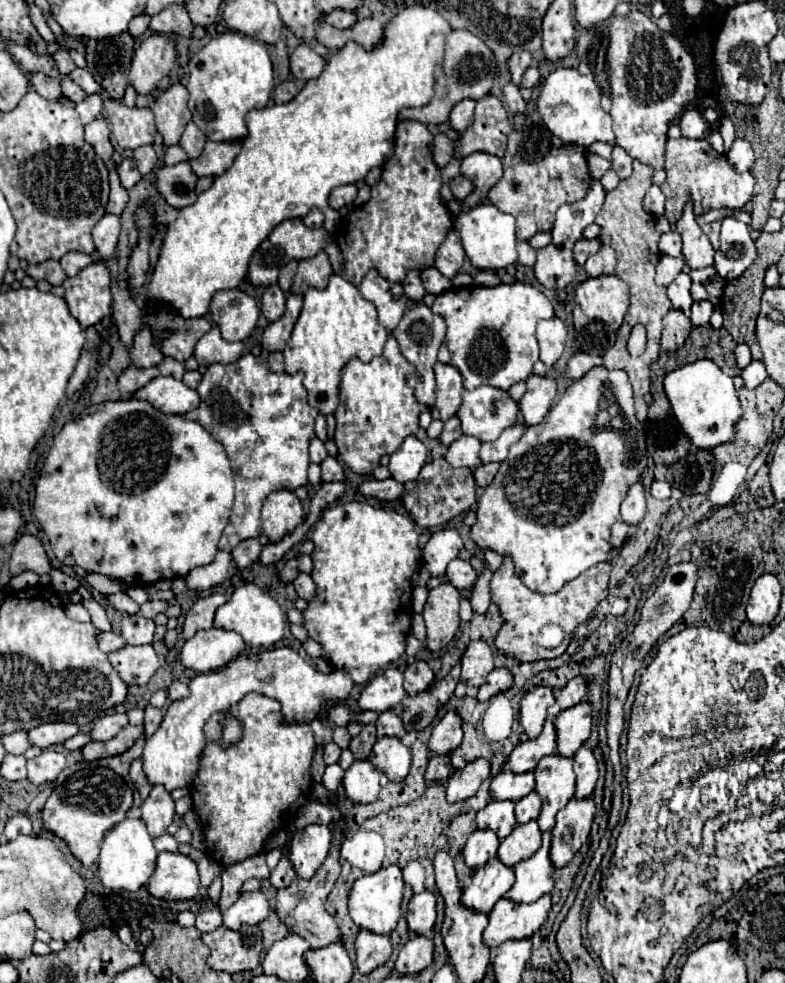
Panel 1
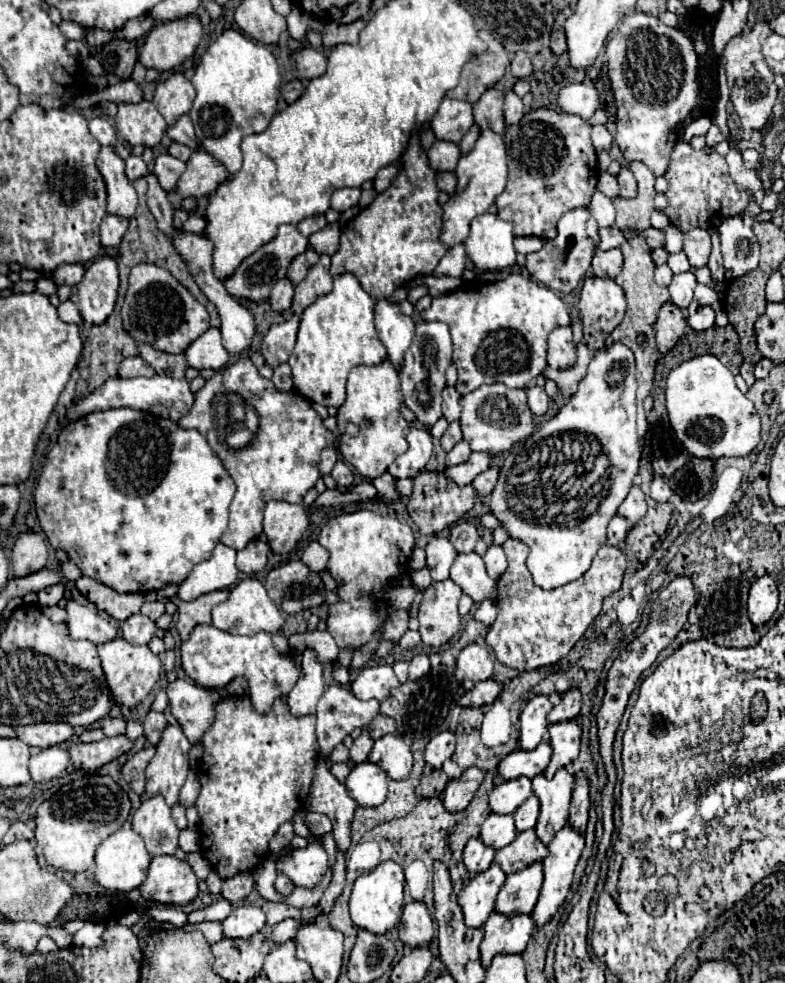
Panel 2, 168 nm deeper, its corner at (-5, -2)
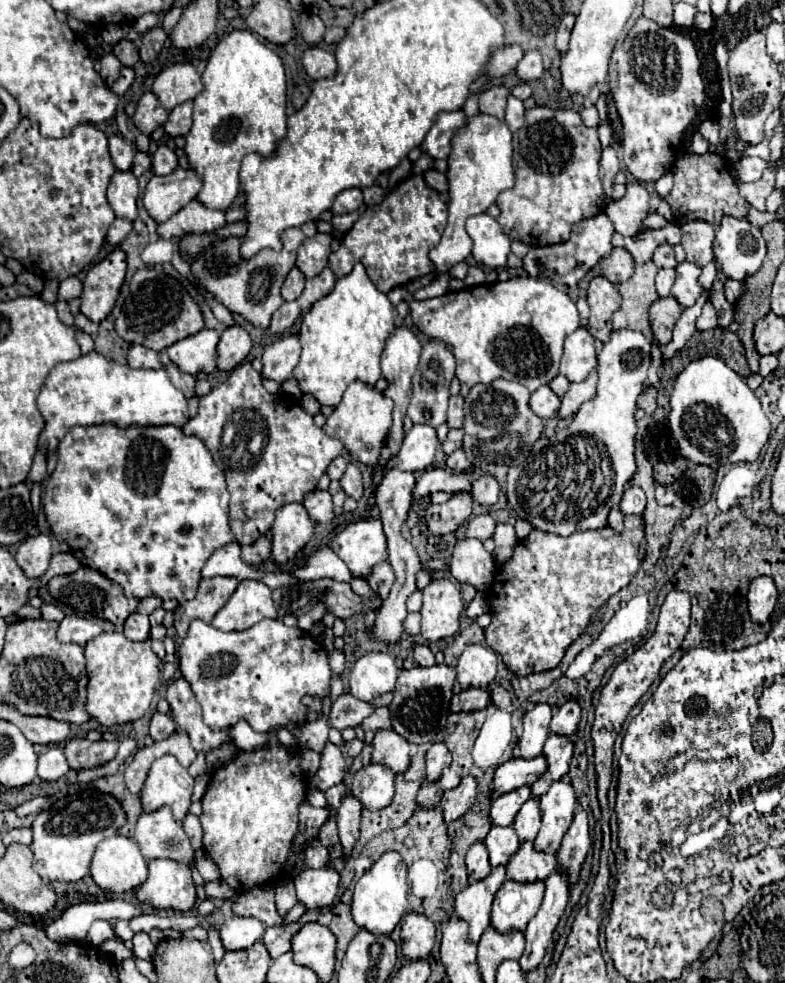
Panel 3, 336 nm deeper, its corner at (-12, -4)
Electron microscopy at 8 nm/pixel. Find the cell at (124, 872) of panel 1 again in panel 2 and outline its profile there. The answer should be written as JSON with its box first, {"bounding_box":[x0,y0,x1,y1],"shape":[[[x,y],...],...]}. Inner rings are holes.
{"bounding_box":[94,824,152,892],"shape":[[[126,824],[114,834],[110,834],[96,850],[96,870],[94,870],[96,882],[108,890],[118,890],[118,892],[130,892],[134,888],[140,888],[148,876],[150,860],[152,856],[146,850],[142,836],[134,832],[130,824]]]}

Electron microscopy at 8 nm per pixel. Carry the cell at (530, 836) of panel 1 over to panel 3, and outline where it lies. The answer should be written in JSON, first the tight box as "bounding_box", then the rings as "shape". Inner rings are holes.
{"bounding_box":[507,842,555,882],"shape":[[[523,842],[507,864],[507,878],[515,882],[545,880],[555,870],[555,856],[535,852],[531,842]]]}

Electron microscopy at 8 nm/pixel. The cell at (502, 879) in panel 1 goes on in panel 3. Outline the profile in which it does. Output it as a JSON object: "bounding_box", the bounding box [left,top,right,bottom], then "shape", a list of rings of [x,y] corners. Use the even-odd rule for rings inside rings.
{"bounding_box":[453,866,507,944],"shape":[[[499,866],[499,868],[493,868],[485,880],[471,882],[465,890],[455,894],[453,912],[457,918],[469,924],[469,942],[477,944],[481,934],[489,928],[491,904],[505,880],[507,880],[505,866]]]}

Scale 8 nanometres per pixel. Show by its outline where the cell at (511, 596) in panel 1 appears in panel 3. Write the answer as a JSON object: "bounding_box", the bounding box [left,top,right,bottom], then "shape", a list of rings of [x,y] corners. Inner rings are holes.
{"bounding_box":[485,514,645,676],"shape":[[[633,514],[633,516],[625,516],[625,530],[623,530],[623,532],[615,532],[613,528],[607,526],[607,528],[599,528],[599,530],[573,532],[571,536],[565,536],[565,538],[563,538],[563,536],[559,536],[559,534],[551,534],[551,532],[543,532],[543,530],[531,530],[527,538],[523,538],[523,540],[517,542],[513,556],[497,568],[495,578],[493,578],[493,584],[491,584],[489,590],[487,590],[487,602],[489,602],[489,608],[491,608],[491,624],[485,628],[485,640],[487,640],[487,644],[501,656],[503,664],[505,664],[513,674],[517,674],[517,676],[529,676],[529,674],[535,674],[535,672],[545,672],[545,670],[555,668],[555,666],[561,662],[561,658],[563,658],[565,650],[569,648],[569,644],[575,642],[575,640],[581,636],[581,632],[587,628],[593,612],[595,612],[597,608],[601,608],[601,606],[609,600],[609,596],[617,594],[623,586],[627,586],[627,584],[635,578],[635,574],[639,572],[639,564],[641,564],[641,548],[643,548],[643,542],[645,542],[645,536],[643,536],[643,520],[641,520],[641,516],[635,516],[635,514]]]}

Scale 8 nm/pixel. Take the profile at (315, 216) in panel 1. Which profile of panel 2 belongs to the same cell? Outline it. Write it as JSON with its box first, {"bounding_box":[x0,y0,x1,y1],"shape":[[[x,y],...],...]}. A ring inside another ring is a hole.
{"bounding_box":[298,214,328,236],"shape":[[[316,214],[316,216],[304,218],[304,220],[298,224],[298,230],[300,230],[304,236],[310,236],[310,234],[314,234],[314,232],[322,230],[326,224],[328,224],[328,222],[326,222],[324,214]]]}

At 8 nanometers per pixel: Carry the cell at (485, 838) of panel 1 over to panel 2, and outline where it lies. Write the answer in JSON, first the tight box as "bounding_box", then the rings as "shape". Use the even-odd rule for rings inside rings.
{"bounding_box":[464,838,496,874],"shape":[[[470,838],[464,848],[464,864],[466,864],[468,872],[480,874],[490,868],[494,854],[496,854],[496,850],[486,846],[480,838]]]}

